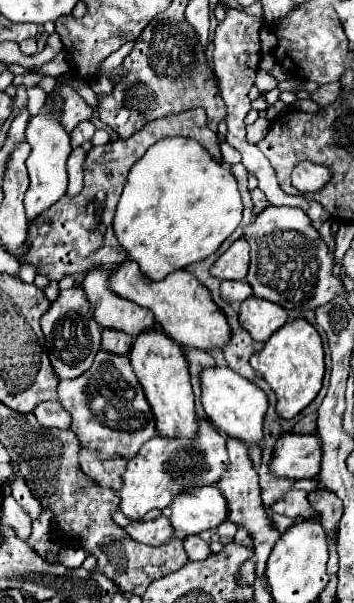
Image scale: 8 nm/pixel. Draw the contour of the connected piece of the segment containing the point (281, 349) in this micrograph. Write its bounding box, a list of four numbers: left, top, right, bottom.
[250,318,324,420]

